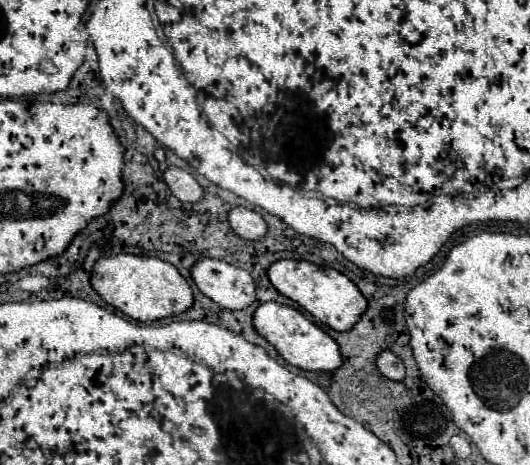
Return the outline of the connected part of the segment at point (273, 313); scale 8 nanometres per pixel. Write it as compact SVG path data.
M278 302L260 304L258 310L254 312L254 328L280 352L280 356L288 364L296 368L330 372L342 366L342 356L340 356L336 340L292 306L278 304Z

